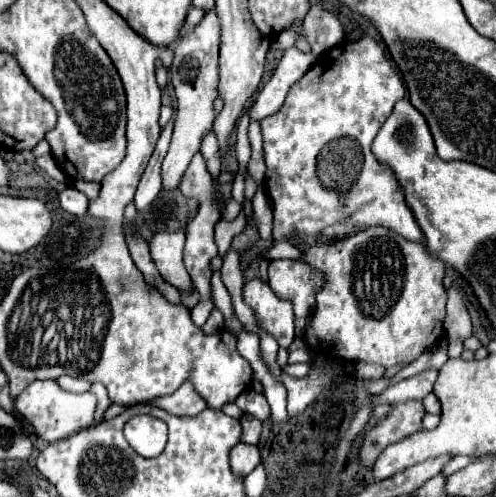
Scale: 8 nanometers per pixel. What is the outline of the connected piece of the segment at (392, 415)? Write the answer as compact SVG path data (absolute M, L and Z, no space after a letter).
M404 401L394 403L392 411L376 423L362 439L362 447L358 449L358 457L362 467L372 469L376 457L392 443L402 441L404 437L422 431L422 417L424 417L422 401Z

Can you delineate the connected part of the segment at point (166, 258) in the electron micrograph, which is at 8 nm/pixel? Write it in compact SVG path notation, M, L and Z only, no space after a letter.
M184 227L172 233L156 233L150 239L150 255L160 275L164 275L166 281L170 281L170 285L174 285L182 293L192 293L194 285L182 263L184 239L186 239Z

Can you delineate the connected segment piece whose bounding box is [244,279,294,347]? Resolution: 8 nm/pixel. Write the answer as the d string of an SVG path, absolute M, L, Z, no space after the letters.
M264 279L244 283L244 301L256 311L262 329L276 337L280 347L294 341L294 313L290 301L280 301Z

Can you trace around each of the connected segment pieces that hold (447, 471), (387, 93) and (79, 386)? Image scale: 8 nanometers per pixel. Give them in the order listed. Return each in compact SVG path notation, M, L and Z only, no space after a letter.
M456 457L456 459L452 459L450 461L450 465L446 465L444 467L444 475L452 475L452 473L456 473L456 471L460 471L460 469L464 469L466 465L470 465L472 461L476 461L478 457Z
M364 35L362 39L358 39L358 41L354 41L354 43L352 43L352 41L342 41L336 49L330 49L330 51L326 53L326 63L324 63L322 59L318 59L318 61L308 69L308 73L306 73L298 83L292 85L292 89L290 89L288 95L286 95L286 101L284 101L282 109L276 111L274 115L262 119L264 159L266 159L264 185L266 185L268 195L270 195L272 201L274 201L274 231L272 231L272 233L274 233L274 239L280 239L280 237L284 237L284 235L292 237L294 233L310 233L310 235L314 235L314 237L316 237L316 233L322 233L326 239L340 241L340 239L344 239L346 235L354 235L354 233L358 233L358 231L362 231L362 229L366 229L366 227L372 227L372 225L388 227L388 229L400 233L402 237L408 237L410 241L420 241L420 239L424 237L420 225L416 223L416 217L414 217L412 209L408 207L408 203L406 203L406 199L404 199L404 191L402 191L402 187L400 187L394 171L392 171L388 165L380 163L380 161L374 157L372 149L370 149L376 133L378 133L380 127L382 127L382 121L388 119L388 115L392 113L394 103L396 103L398 99L402 99L404 95L406 95L404 83L402 83L400 75L396 73L390 57L384 55L384 49L382 49L382 47L378 45L378 41L376 41L374 37L370 37L370 35Z
M64 375L64 377L58 379L58 385L60 385L62 389L66 389L66 391L82 393L82 391L88 391L92 383L86 381L86 379L78 379L78 377L68 377L68 375Z

